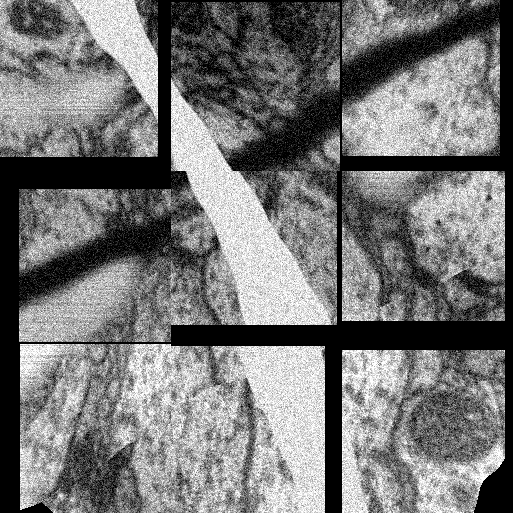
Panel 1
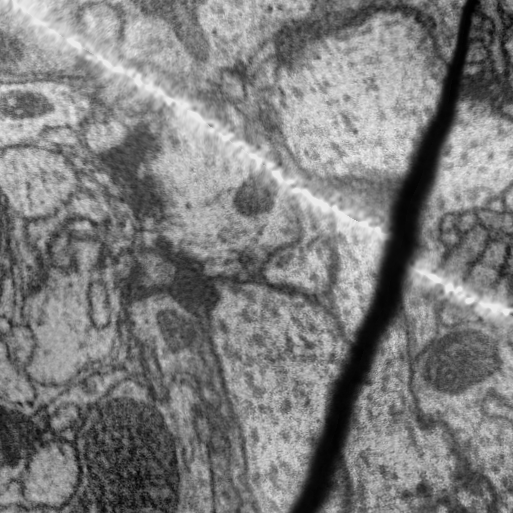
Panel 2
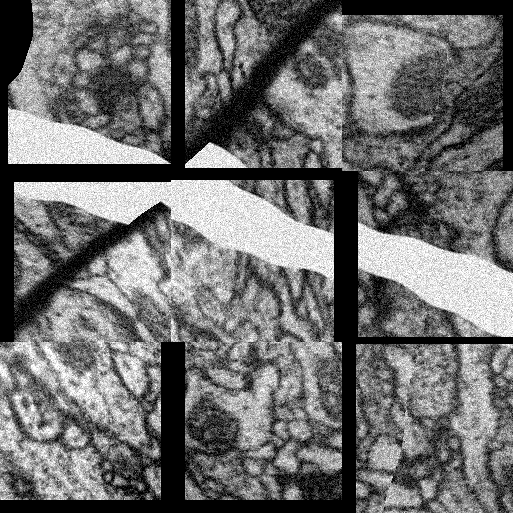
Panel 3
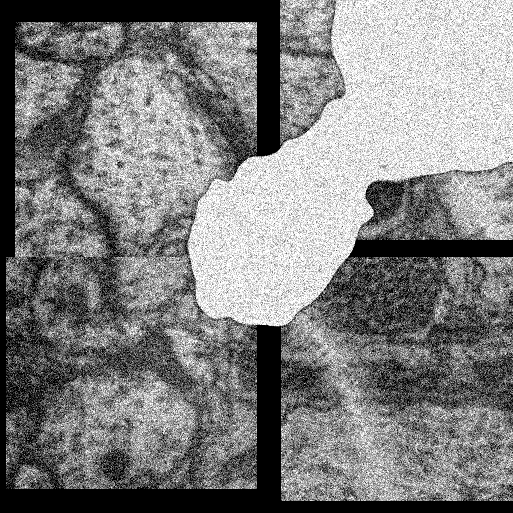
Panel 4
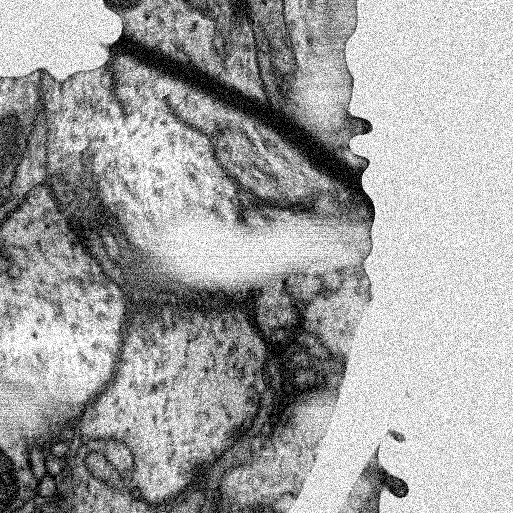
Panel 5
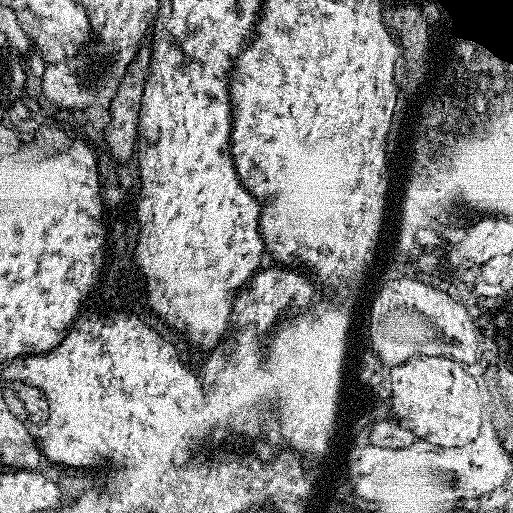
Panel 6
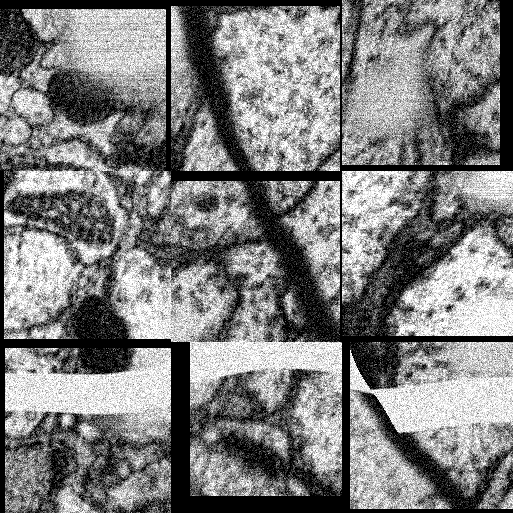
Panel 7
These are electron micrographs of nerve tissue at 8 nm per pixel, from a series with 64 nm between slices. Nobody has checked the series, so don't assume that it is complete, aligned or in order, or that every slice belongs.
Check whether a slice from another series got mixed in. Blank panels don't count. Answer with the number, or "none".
3

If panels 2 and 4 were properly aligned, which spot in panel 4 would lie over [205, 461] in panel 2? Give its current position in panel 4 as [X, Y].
[368, 362]

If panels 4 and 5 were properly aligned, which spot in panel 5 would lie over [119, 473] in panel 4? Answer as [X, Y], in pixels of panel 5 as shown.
[315, 294]

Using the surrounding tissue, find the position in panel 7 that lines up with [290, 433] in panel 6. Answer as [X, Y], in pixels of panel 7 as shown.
[203, 398]

